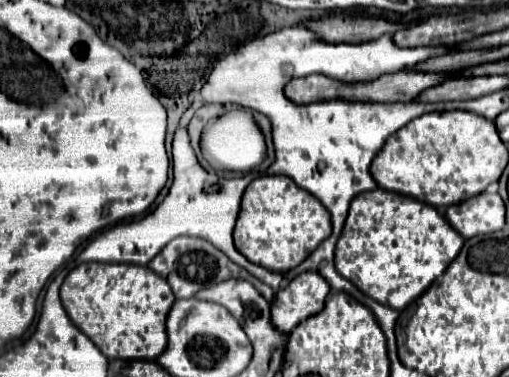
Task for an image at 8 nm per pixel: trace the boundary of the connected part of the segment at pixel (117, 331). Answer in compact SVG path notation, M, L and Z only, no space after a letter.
M82 263L60 287L70 321L98 345L108 359L156 359L166 349L166 317L174 303L170 285L140 265Z

